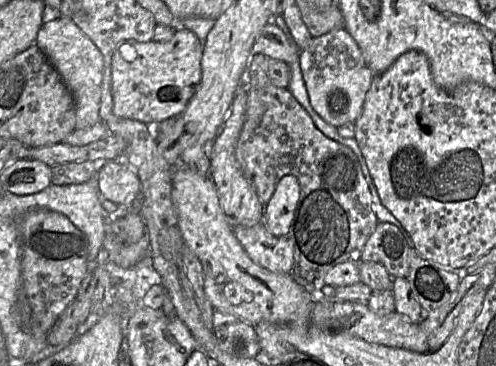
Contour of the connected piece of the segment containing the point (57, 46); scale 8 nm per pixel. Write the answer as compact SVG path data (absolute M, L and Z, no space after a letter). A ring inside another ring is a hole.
M59 16L46 21L37 33L36 44L46 54L72 94L76 109L76 129L86 129L100 119L103 56L71 18Z

